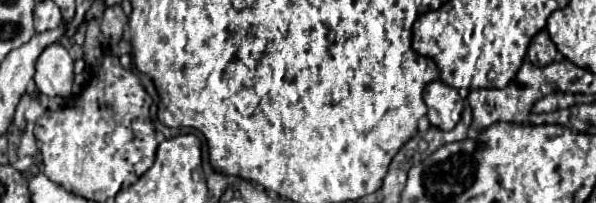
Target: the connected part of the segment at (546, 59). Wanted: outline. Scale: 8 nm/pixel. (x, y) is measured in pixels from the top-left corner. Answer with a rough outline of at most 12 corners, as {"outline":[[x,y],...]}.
{"outline":[[546,30],[532,38],[528,60],[536,66],[554,62],[556,50]]}

